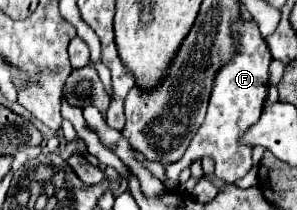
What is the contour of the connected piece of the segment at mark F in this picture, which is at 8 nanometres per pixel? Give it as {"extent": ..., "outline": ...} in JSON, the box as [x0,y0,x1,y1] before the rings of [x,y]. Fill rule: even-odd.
{"extent":[165,16,271,190],"outline":[[[239,16],[231,26],[231,38],[233,38],[237,50],[235,50],[233,58],[213,78],[213,92],[211,92],[207,116],[205,116],[201,128],[193,136],[183,158],[165,168],[167,170],[167,182],[165,182],[167,190],[177,186],[177,176],[183,172],[183,168],[189,168],[191,162],[201,160],[205,154],[215,160],[215,176],[225,180],[227,184],[233,184],[235,180],[243,178],[251,170],[253,146],[243,144],[241,138],[245,136],[245,130],[249,130],[249,126],[257,124],[257,120],[263,112],[263,106],[267,100],[267,90],[269,90],[271,54],[259,32],[259,24],[253,18],[247,20],[245,16]]]}

